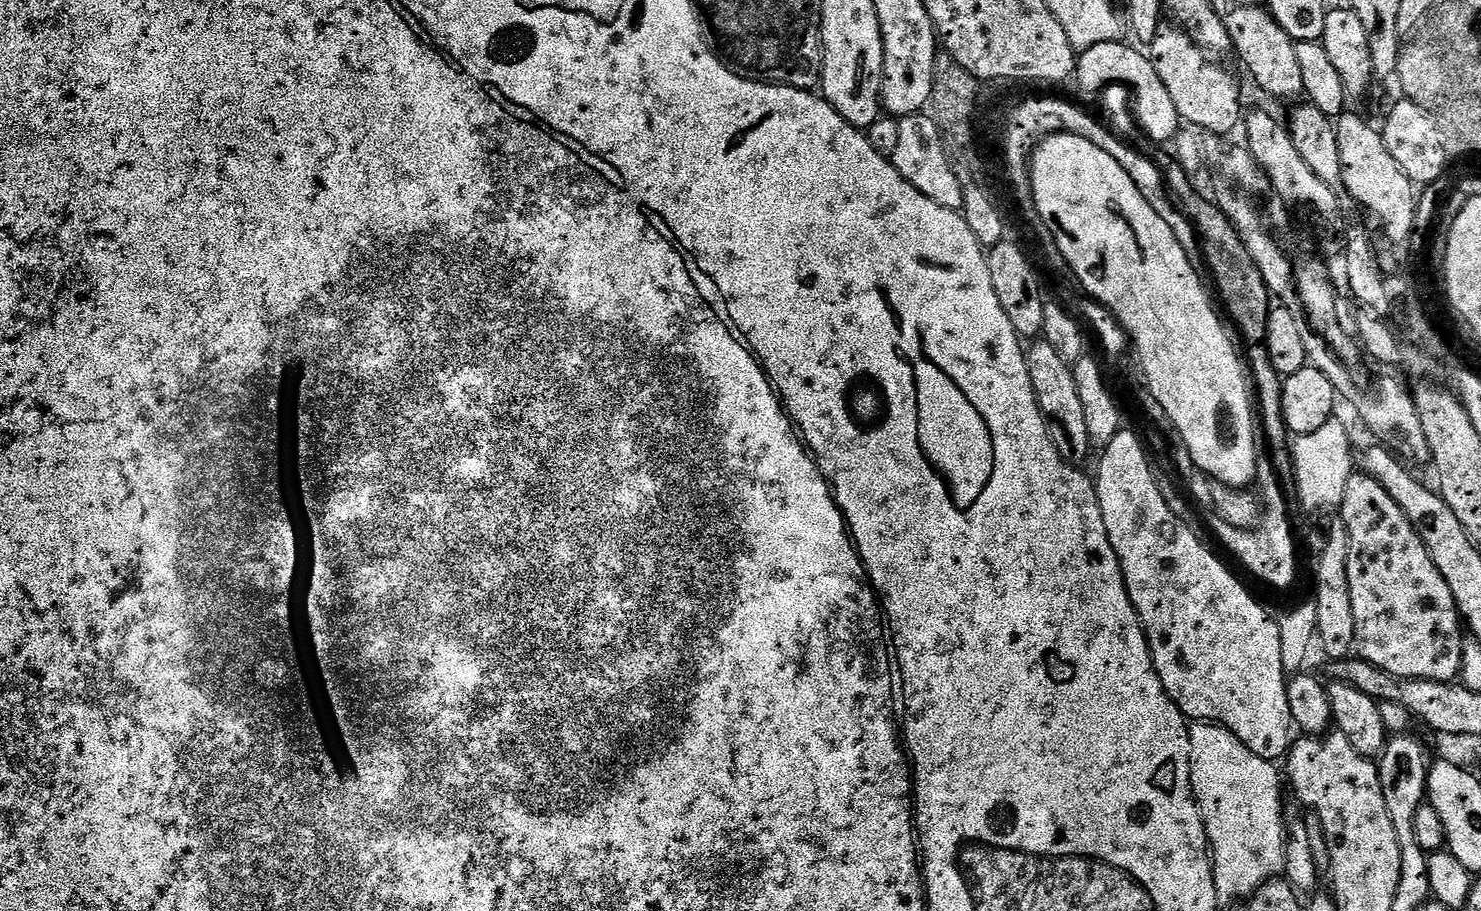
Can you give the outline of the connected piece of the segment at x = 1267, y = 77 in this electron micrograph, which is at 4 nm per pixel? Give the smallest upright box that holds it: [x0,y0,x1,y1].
[1226,7,1306,100]

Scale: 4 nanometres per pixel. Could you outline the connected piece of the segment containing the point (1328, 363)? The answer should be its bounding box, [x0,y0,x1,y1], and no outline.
[1305,335,1430,460]

